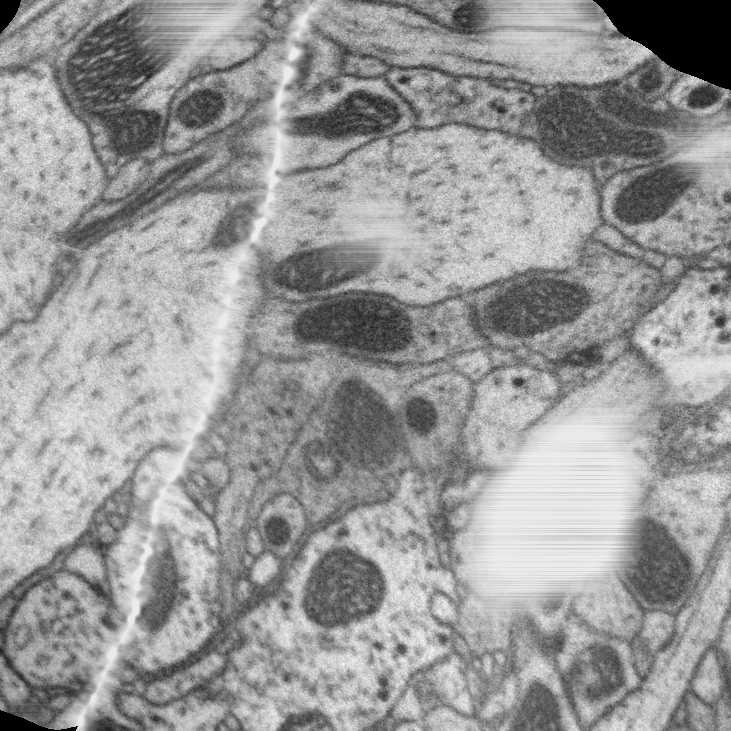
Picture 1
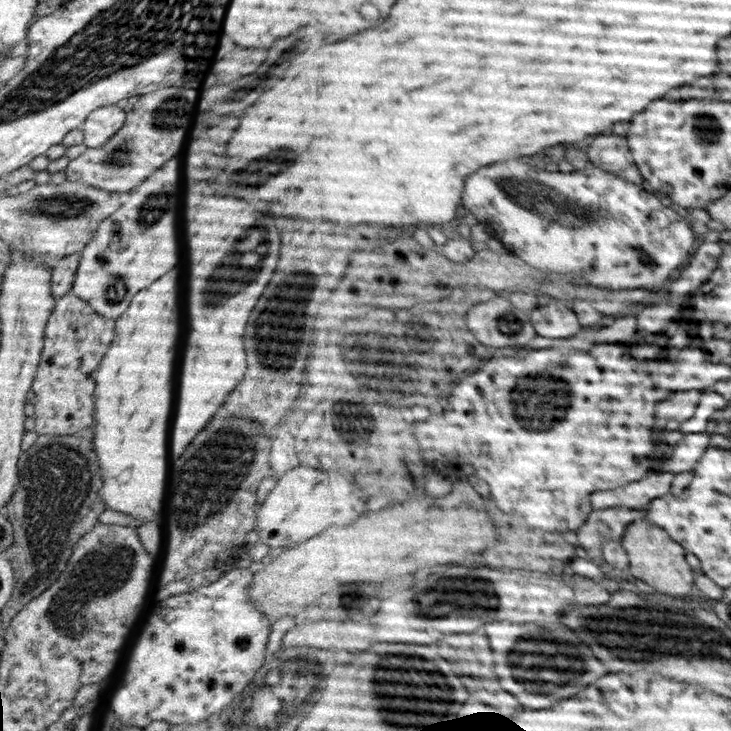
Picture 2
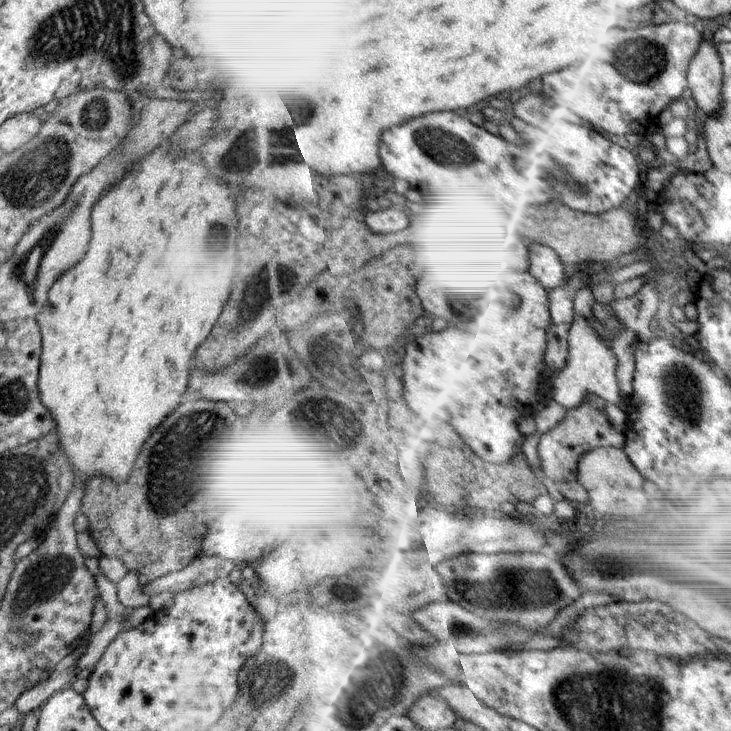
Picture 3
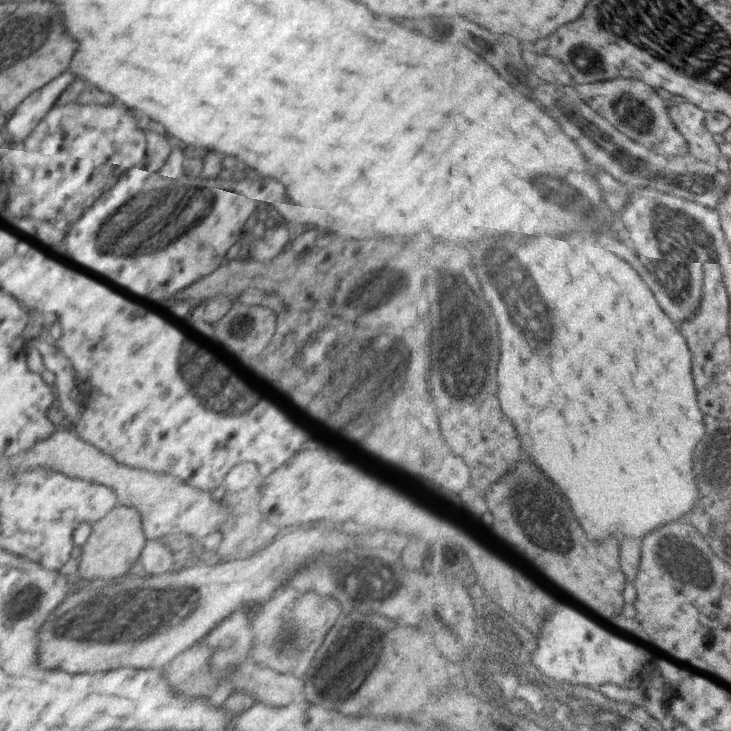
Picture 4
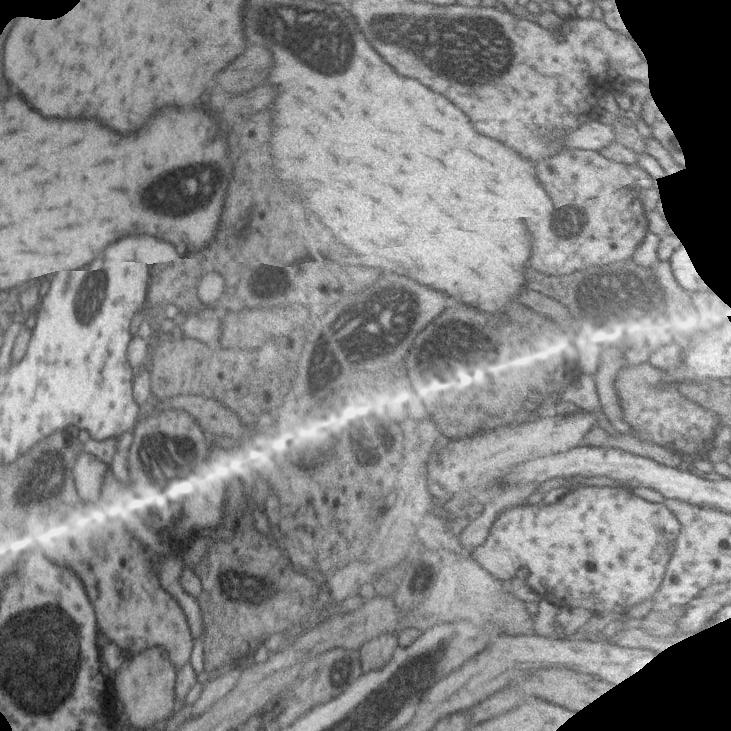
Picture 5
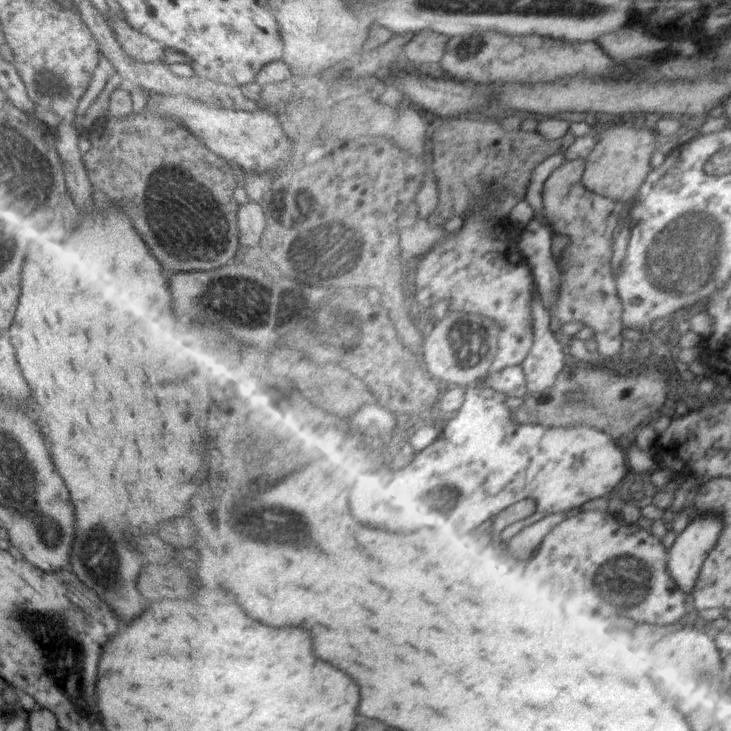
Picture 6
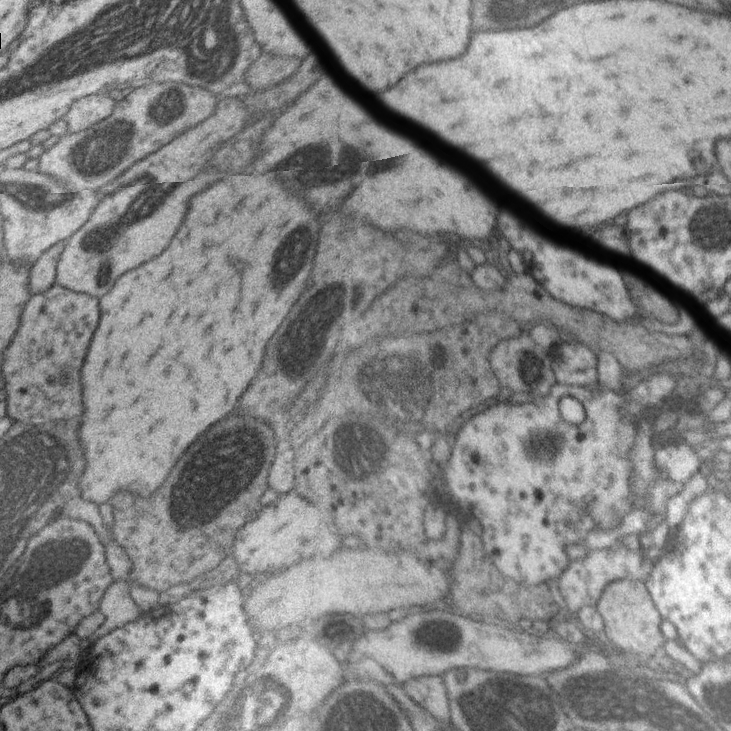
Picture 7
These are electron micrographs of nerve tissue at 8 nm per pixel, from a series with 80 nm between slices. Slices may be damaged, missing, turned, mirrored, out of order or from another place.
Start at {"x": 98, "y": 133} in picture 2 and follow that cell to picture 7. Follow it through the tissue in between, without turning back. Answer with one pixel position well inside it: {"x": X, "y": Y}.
{"x": 92, "y": 110}

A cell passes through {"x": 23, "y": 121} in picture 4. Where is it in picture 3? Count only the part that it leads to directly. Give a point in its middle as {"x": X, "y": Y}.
{"x": 707, "y": 73}

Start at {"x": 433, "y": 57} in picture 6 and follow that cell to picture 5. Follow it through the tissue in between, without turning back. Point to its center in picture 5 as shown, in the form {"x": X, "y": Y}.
{"x": 373, "y": 655}

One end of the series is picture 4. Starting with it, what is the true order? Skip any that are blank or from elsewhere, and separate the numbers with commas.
4, 1, 2, 7, 3, 6, 5

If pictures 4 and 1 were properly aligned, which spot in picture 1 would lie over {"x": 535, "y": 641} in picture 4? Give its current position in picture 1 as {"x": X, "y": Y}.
{"x": 695, "y": 384}

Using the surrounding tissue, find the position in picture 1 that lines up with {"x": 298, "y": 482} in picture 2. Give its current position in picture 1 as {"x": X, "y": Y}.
{"x": 496, "y": 388}

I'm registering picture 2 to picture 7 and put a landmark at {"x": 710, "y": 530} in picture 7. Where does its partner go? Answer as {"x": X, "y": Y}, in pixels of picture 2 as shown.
{"x": 720, "y": 468}

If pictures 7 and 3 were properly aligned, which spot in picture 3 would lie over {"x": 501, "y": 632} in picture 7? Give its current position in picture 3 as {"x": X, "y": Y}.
{"x": 488, "y": 517}

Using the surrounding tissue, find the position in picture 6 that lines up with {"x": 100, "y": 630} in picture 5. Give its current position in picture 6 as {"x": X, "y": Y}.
{"x": 620, "y": 236}

